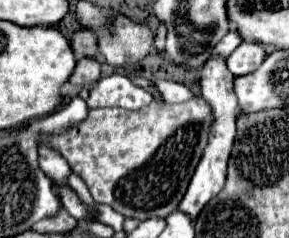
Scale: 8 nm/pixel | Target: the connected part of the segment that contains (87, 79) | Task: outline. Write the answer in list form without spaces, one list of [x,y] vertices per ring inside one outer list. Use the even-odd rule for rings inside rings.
[[[80,58],[74,74],[70,76],[70,82],[84,86],[98,82],[98,78],[100,78],[100,62],[96,58]]]

